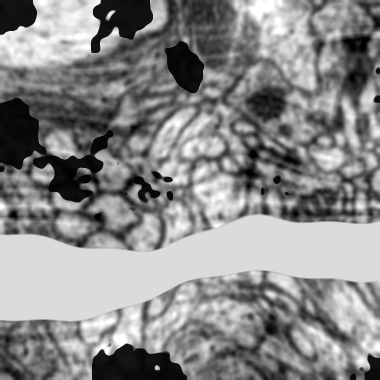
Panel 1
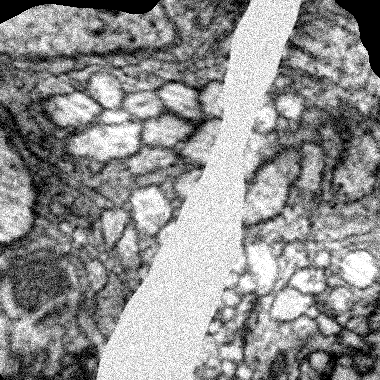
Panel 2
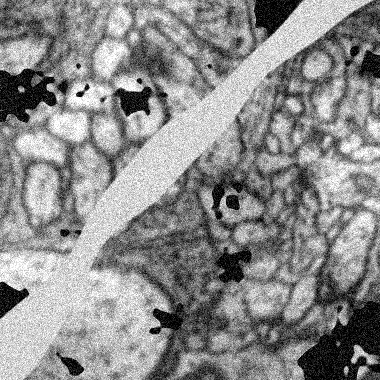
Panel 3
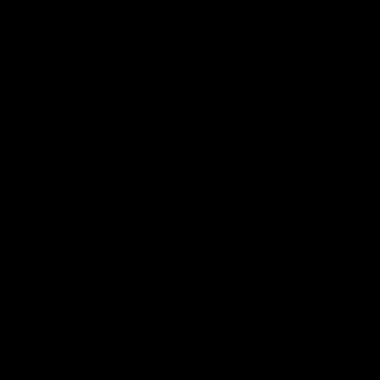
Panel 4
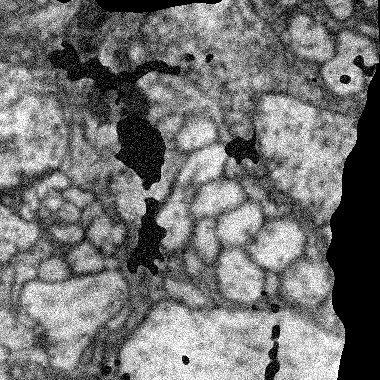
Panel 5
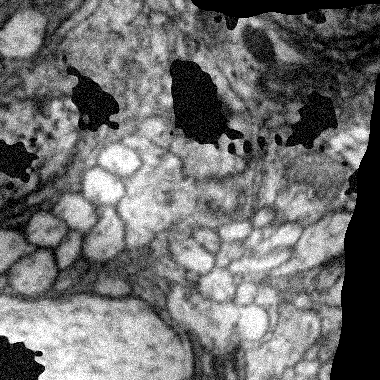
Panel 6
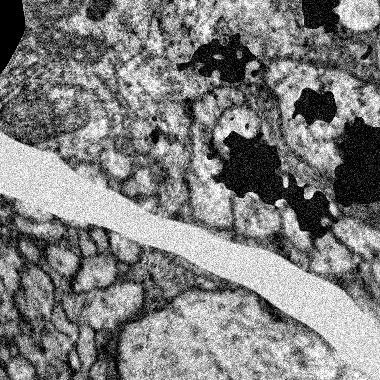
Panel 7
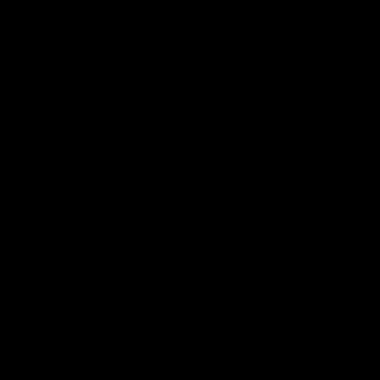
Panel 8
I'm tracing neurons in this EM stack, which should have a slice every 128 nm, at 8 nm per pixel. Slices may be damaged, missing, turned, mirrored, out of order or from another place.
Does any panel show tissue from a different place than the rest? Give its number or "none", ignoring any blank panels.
none

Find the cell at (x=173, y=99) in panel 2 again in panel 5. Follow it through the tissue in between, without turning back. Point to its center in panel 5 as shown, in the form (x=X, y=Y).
(x=212, y=200)

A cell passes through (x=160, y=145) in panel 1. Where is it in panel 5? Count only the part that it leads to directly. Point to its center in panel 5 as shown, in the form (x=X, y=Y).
(x=72, y=315)

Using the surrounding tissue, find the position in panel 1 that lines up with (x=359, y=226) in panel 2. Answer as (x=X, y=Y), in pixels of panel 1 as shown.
(x=238, y=322)

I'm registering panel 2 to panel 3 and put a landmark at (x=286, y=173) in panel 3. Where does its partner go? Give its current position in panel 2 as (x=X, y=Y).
(x=253, y=293)

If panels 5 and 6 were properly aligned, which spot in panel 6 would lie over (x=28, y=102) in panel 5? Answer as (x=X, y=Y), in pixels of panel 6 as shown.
(x=293, y=115)

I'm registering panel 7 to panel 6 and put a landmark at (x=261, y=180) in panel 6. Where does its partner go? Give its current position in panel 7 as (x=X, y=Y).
(x=118, y=111)

